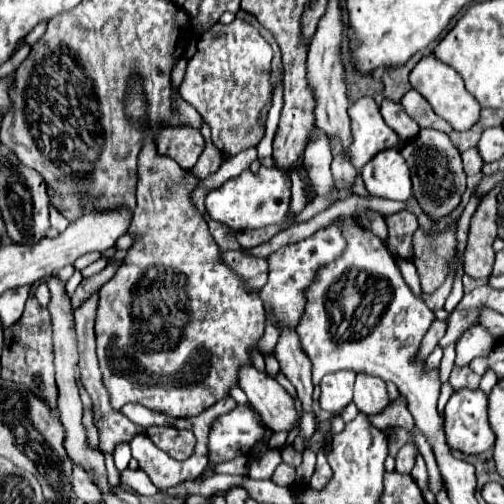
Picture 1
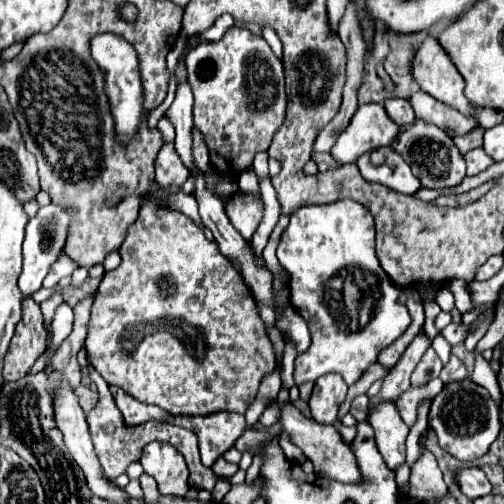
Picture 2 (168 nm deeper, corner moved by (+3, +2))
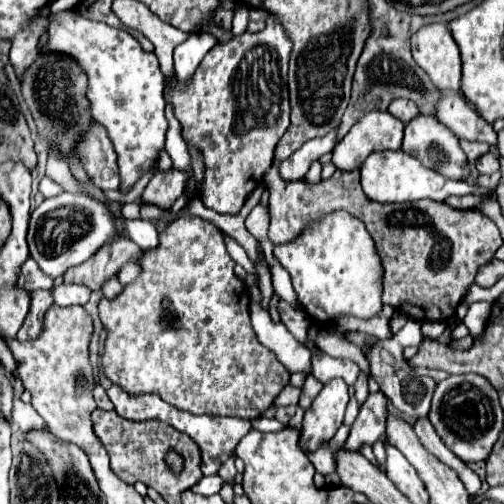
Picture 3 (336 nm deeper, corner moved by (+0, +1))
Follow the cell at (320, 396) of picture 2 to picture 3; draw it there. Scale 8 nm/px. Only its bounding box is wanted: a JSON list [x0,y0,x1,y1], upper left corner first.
[298,379,348,453]

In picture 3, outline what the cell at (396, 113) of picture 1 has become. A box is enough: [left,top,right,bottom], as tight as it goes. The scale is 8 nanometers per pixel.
[388,99,418,123]

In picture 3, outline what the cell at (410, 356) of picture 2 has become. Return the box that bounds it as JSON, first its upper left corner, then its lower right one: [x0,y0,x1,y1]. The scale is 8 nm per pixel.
[344,393,386,451]

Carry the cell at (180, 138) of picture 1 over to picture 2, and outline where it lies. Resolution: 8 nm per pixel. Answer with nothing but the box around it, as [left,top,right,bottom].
[155,144,189,186]

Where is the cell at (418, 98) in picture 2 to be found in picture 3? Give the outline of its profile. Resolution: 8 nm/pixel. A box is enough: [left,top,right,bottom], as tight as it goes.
[436,93,496,145]

